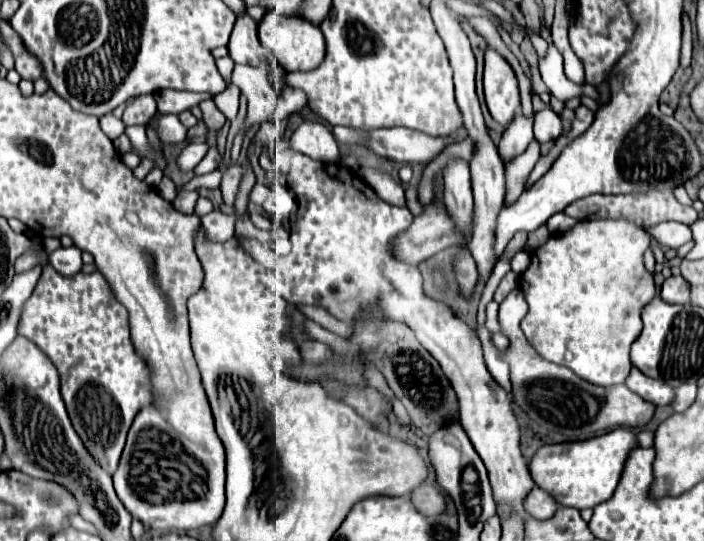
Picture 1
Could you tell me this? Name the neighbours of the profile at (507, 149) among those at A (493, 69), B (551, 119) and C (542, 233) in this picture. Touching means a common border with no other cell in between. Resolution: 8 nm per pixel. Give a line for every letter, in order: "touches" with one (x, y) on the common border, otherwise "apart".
A: touches (512, 119)
B: touches (532, 127)
C: apart

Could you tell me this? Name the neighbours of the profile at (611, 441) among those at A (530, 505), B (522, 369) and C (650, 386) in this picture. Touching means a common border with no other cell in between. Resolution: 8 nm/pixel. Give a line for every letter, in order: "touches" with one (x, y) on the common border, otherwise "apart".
A: touches (549, 494)
B: touches (611, 429)
C: apart

